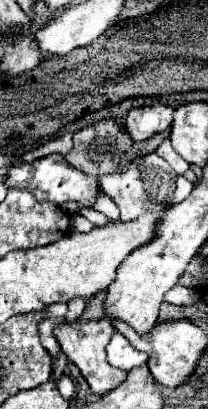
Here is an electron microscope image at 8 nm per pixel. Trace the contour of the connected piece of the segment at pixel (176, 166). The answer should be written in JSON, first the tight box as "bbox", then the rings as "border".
{"bbox":[156,139,190,175],"border":[[[164,139],[162,145],[156,149],[156,153],[158,153],[158,155],[160,155],[160,157],[162,157],[162,159],[176,171],[176,173],[180,173],[180,175],[182,175],[184,171],[188,171],[188,167],[190,167],[190,165],[188,165],[188,163],[186,163],[186,161],[172,149],[170,139]]]}

